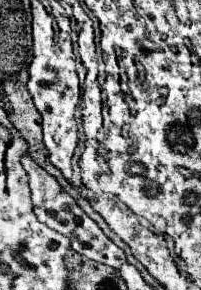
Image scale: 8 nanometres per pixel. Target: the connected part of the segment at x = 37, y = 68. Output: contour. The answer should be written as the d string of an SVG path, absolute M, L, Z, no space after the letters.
M51 16L51 36L39 36L39 28L33 28L33 62L29 64L27 88L33 96L37 110L43 116L43 138L49 150L49 158L63 172L63 176L71 180L71 172L73 172L71 160L79 144L79 128L75 122L75 114L81 98L81 86L73 62L61 58L61 54L55 52L53 16Z

